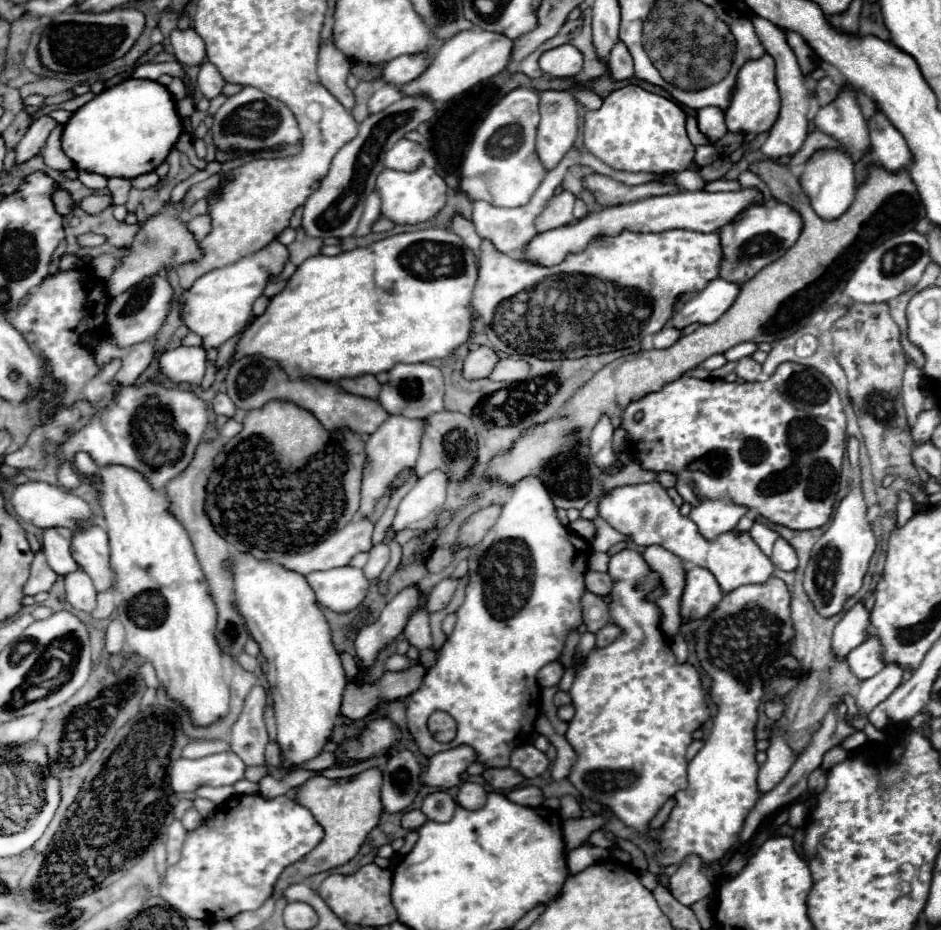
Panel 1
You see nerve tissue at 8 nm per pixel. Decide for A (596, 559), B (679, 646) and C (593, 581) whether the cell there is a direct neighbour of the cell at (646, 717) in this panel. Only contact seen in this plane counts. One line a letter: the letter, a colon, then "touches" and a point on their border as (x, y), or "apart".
A: touches (608, 563)
B: touches (673, 654)
C: touches (611, 582)

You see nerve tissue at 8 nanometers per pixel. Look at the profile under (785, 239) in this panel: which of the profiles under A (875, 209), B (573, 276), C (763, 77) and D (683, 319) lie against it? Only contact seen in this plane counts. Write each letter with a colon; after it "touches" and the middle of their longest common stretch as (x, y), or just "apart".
A: touches (790, 247)
B: touches (722, 253)
C: apart
D: touches (730, 280)

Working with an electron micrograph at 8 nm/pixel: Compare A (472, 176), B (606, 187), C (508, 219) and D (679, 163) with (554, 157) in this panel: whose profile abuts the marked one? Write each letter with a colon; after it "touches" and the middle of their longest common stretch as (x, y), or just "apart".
A: touches (536, 133)
B: apart
C: touches (560, 161)
D: touches (580, 124)

